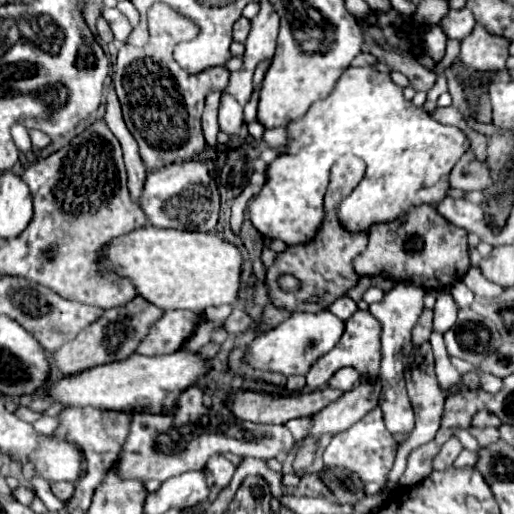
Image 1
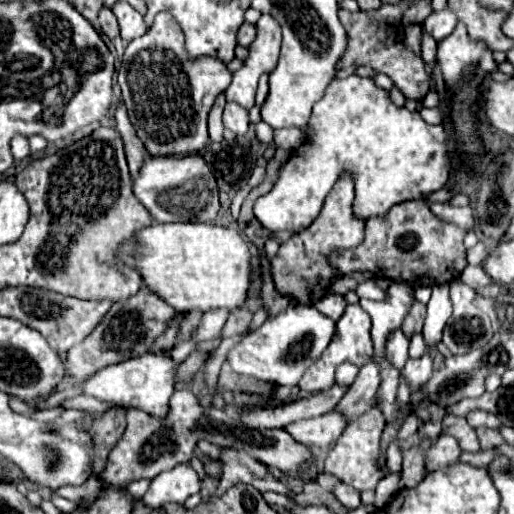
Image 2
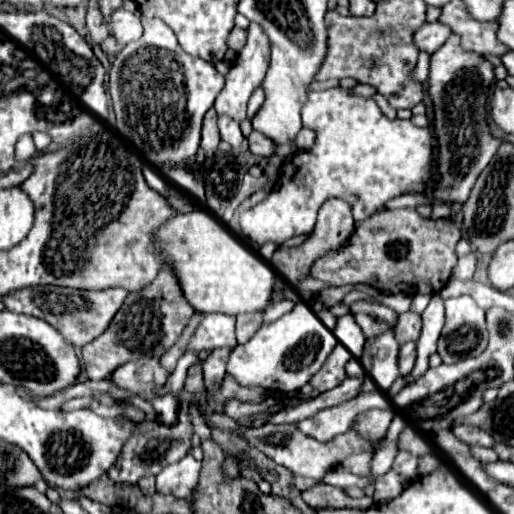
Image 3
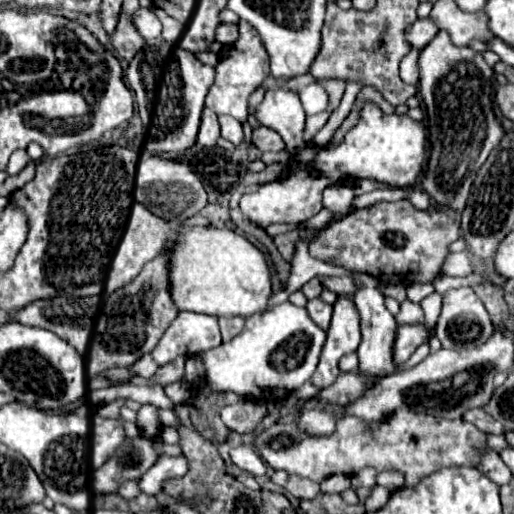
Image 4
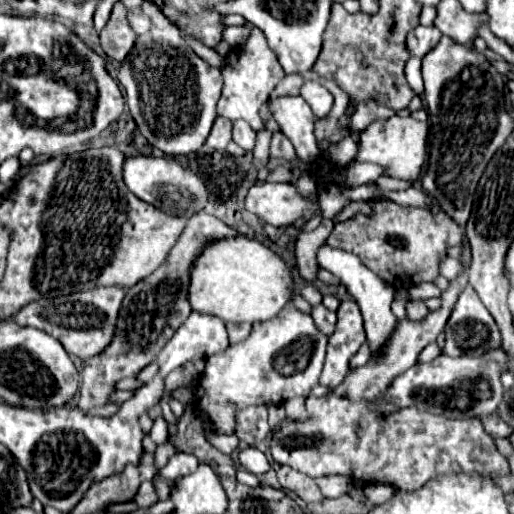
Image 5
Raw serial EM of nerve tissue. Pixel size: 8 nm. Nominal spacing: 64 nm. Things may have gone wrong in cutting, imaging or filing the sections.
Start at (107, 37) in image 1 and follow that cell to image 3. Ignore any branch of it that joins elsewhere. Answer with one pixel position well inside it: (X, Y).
(98, 28)

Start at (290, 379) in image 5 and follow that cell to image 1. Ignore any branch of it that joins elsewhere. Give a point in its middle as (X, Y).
(290, 349)

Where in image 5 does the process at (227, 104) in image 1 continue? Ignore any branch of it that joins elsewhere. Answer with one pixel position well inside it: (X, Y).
(244, 137)

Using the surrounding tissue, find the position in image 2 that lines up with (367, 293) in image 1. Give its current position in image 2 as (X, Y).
(361, 289)

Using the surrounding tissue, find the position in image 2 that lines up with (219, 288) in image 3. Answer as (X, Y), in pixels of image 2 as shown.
(208, 291)

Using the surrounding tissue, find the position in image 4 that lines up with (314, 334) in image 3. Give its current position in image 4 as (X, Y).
(303, 331)

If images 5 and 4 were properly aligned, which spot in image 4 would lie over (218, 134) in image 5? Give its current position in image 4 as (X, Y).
(208, 132)

